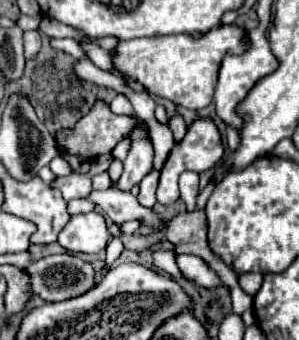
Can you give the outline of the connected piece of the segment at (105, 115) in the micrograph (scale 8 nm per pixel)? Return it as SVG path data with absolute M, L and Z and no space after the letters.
M96 102L94 108L78 120L76 128L62 132L58 140L64 150L94 160L100 154L110 154L116 142L140 124L146 122L138 116L116 116L106 102Z

